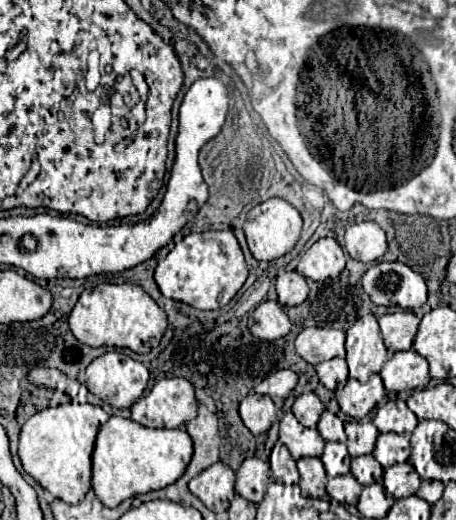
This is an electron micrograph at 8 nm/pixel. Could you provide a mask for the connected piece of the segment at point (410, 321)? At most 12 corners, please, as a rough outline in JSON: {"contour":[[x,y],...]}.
{"contour":[[413,312],[379,318],[389,354],[411,350],[419,328]]}

